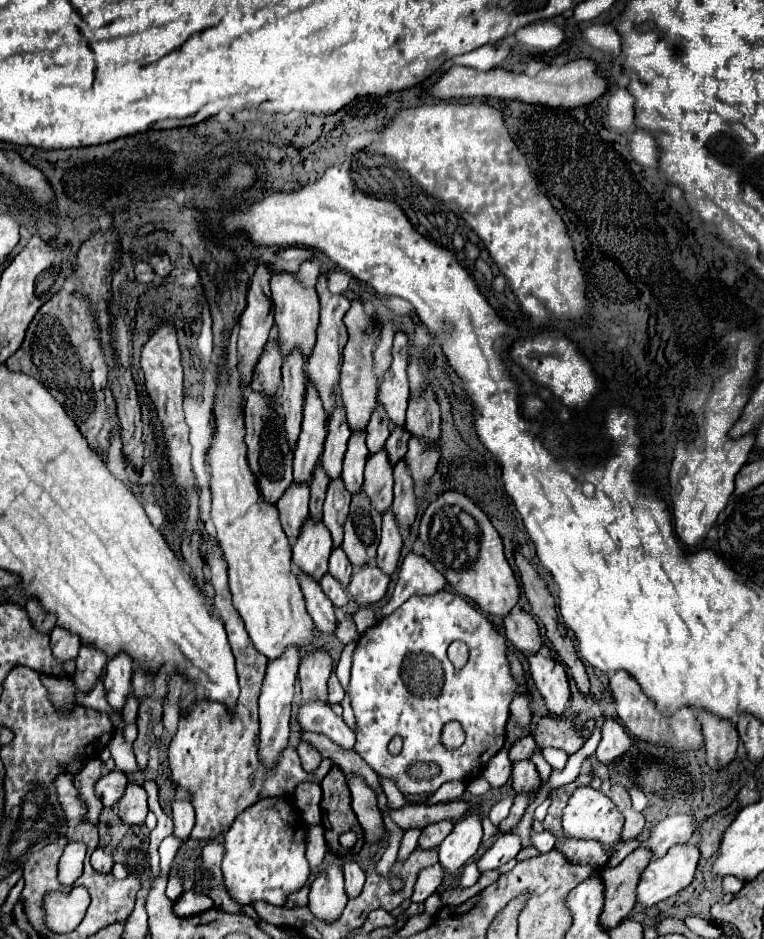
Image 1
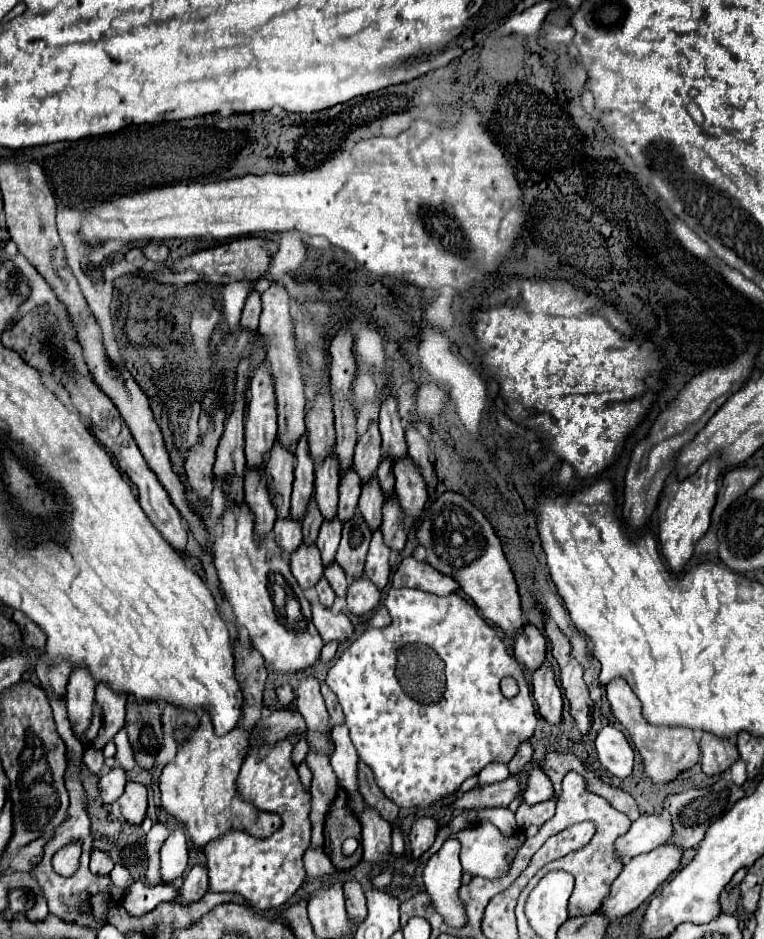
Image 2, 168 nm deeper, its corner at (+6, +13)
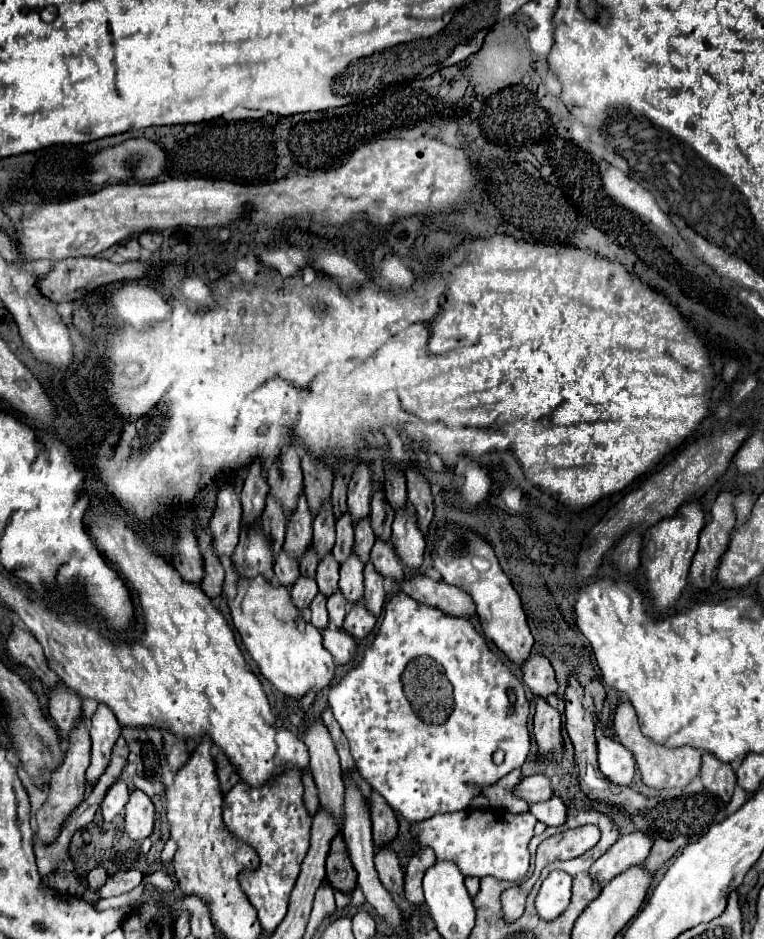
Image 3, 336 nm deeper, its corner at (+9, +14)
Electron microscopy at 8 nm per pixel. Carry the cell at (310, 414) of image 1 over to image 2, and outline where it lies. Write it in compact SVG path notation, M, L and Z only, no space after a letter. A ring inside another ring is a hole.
M307 433L295 445L295 481L291 495L291 515L295 519L303 519L305 507L313 495L315 481L315 463L311 463L311 455L307 455Z

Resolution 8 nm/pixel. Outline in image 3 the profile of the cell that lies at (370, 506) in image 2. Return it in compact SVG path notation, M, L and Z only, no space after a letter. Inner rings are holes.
M370 518L360 520L360 526L356 526L356 542L354 542L354 552L360 556L362 564L368 564L370 560L370 550L372 544L376 542L374 532L370 528Z

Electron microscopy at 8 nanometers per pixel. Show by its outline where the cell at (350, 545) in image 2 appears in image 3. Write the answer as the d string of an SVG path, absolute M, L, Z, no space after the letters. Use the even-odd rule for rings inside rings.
M352 554L340 568L340 592L348 604L356 604L364 596L364 564L356 554Z

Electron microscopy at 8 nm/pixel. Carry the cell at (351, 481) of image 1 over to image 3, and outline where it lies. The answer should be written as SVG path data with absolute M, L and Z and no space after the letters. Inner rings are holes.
M344 514L338 522L336 522L336 544L334 544L334 558L338 564L342 564L344 560L348 560L348 556L352 554L352 546L354 546L354 530L352 530L352 520L350 514Z

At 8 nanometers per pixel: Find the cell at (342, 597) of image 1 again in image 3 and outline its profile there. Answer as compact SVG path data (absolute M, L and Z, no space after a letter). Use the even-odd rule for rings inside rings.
M316 594L316 598L310 604L310 622L318 628L324 630L328 626L328 610L326 610L326 598L322 594Z

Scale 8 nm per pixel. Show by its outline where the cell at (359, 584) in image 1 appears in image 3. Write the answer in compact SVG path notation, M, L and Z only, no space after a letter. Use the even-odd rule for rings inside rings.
M358 602L350 606L350 612L344 620L344 630L354 638L366 638L374 630L374 624L376 624L376 618L368 610L364 610L362 602Z

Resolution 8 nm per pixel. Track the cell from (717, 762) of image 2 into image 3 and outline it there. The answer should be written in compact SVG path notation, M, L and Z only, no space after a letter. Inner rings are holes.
M704 752L700 780L702 780L702 786L710 794L716 794L720 800L730 802L734 786L736 786L736 774L734 774L732 764L724 764L724 762L716 760L712 754Z

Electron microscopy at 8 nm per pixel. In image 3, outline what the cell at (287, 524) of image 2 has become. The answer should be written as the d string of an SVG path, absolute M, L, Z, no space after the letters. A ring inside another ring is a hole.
M284 550L276 558L274 574L278 578L276 582L280 582L280 586L288 586L288 588L292 588L296 584L296 578L300 578L300 570L298 570L296 560L292 560Z

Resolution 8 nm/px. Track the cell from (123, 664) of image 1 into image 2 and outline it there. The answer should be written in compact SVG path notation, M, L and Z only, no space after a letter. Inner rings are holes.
M99 683L97 685L97 695L95 695L97 705L101 707L103 715L103 729L99 729L97 739L93 741L93 747L103 749L103 745L115 737L115 733L123 727L125 723L125 703L127 695L119 695L117 691L111 691L109 685Z

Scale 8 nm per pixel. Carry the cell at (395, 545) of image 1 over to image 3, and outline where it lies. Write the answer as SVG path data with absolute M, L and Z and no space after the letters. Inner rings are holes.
M368 562L364 568L364 584L366 584L366 592L364 592L364 606L368 608L368 612L372 612L374 616L380 616L382 606L384 606L384 586L382 586L382 578L380 574L374 570L374 566Z

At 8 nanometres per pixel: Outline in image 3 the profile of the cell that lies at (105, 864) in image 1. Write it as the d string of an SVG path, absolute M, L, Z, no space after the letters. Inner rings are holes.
M98 866L98 868L94 868L94 870L86 876L86 880L88 880L88 888L94 890L94 892L98 892L98 890L106 884L108 876L106 876L106 870L104 870L102 866Z

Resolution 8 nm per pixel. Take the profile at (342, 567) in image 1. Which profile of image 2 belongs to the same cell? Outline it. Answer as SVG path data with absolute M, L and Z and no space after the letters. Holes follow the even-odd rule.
M331 563L331 567L325 567L325 577L327 577L327 581L331 583L331 587L333 587L333 591L337 595L345 595L347 593L349 581L347 581L345 571L339 569L339 563Z

